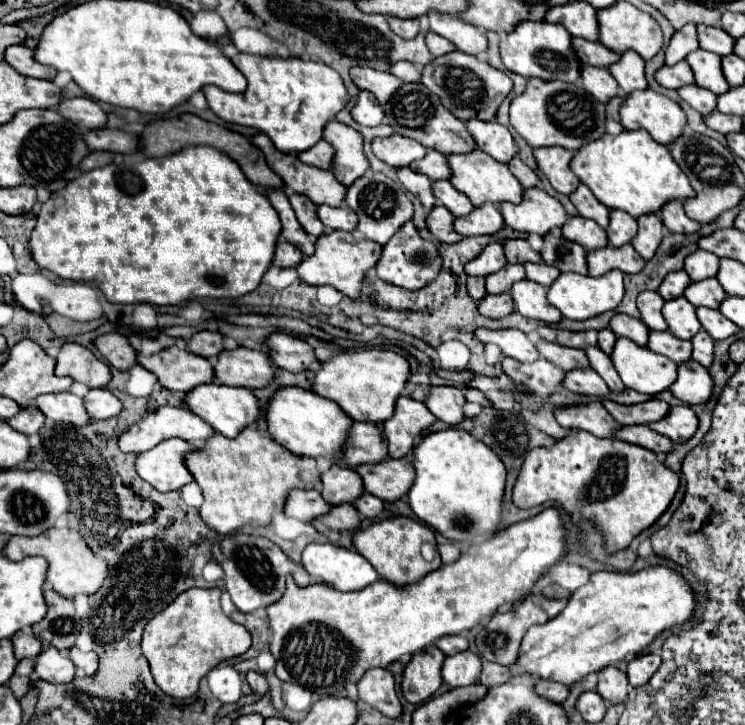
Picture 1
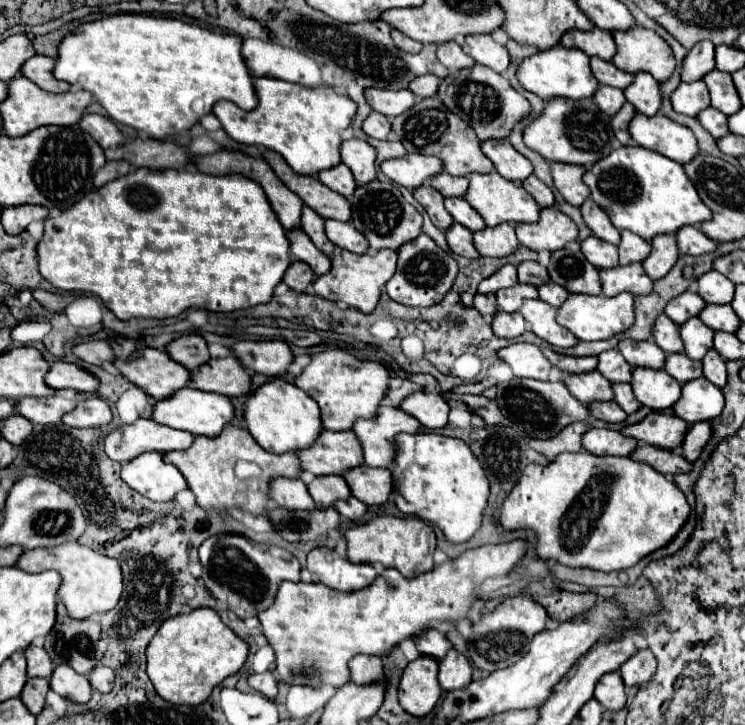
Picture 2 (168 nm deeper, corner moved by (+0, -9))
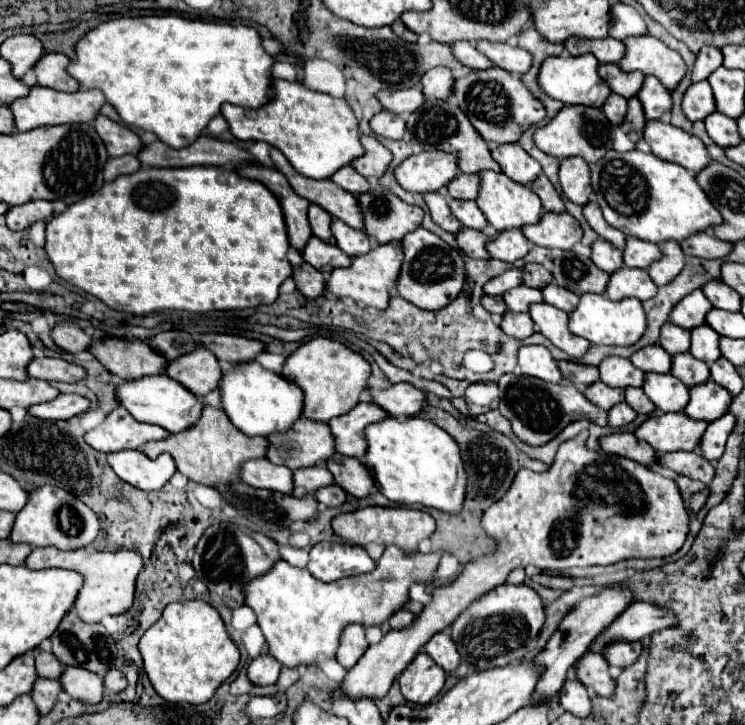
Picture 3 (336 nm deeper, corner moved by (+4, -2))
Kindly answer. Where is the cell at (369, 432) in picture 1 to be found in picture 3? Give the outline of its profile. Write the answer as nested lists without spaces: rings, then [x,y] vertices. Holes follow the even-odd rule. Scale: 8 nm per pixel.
[[[300,418],[288,432],[268,436],[268,460],[292,470],[324,464],[334,456],[334,434],[328,424]]]

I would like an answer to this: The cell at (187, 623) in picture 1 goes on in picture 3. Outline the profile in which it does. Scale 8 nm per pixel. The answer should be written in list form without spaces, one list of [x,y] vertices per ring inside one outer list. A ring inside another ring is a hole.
[[[204,600],[168,604],[164,608],[162,618],[156,624],[152,624],[140,638],[140,652],[144,658],[144,670],[154,686],[154,690],[168,702],[178,702],[178,704],[182,704],[182,702],[204,704],[206,700],[210,700],[214,690],[226,678],[230,678],[230,674],[236,670],[236,666],[240,662],[240,650],[234,644],[234,640],[228,636],[218,610],[212,608]]]

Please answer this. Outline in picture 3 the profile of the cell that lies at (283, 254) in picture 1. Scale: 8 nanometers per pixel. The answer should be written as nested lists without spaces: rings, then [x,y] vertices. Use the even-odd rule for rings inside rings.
[[[306,262],[302,266],[294,266],[292,278],[294,278],[296,288],[308,298],[316,298],[316,296],[320,296],[324,292],[324,276],[322,276],[322,272],[314,270]]]

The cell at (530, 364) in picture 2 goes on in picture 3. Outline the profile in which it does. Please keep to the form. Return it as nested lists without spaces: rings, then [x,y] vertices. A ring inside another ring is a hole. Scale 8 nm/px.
[[[520,346],[518,348],[518,366],[522,374],[536,376],[544,382],[560,382],[562,374],[556,366],[556,360],[544,346]]]

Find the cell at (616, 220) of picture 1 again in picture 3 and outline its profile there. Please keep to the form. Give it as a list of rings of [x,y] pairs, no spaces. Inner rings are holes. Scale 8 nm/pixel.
[[[626,238],[624,264],[630,268],[648,268],[660,258],[660,248],[652,242],[642,242],[640,238]]]

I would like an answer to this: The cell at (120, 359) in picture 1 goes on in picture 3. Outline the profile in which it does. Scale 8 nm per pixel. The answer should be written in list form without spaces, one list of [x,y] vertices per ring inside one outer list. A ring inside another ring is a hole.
[[[60,322],[60,324],[56,324],[54,330],[52,330],[52,340],[62,350],[66,350],[70,354],[88,350],[90,344],[92,344],[92,338],[84,330],[80,330],[76,324],[72,324],[72,322]]]

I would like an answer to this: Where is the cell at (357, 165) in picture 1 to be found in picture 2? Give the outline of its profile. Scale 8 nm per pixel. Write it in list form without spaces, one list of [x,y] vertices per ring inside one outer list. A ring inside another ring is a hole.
[[[348,139],[340,147],[342,163],[350,167],[358,185],[376,179],[376,149],[362,139]]]

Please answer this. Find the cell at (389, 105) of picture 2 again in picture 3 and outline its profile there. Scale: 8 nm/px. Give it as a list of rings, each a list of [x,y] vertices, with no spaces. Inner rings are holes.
[[[406,88],[406,90],[394,90],[394,92],[380,90],[378,92],[378,100],[382,102],[384,110],[394,112],[398,116],[408,116],[410,112],[418,110],[426,98],[424,98],[422,90]]]

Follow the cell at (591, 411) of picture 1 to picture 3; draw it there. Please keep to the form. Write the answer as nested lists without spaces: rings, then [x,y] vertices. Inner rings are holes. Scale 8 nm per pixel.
[[[632,432],[608,434],[600,438],[600,448],[608,454],[618,454],[644,466],[652,466],[656,462],[656,452],[648,446],[648,442],[640,442]]]

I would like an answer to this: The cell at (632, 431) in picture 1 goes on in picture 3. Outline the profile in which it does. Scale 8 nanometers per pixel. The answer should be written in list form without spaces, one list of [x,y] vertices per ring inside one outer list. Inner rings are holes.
[[[668,452],[658,456],[656,464],[704,484],[708,484],[714,476],[714,464],[696,452]]]

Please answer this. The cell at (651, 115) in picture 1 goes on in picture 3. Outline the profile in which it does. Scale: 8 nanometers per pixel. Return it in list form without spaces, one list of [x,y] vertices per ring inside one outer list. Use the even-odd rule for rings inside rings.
[[[646,120],[644,140],[658,158],[678,162],[694,174],[710,162],[702,140],[672,124],[664,124],[660,120]]]

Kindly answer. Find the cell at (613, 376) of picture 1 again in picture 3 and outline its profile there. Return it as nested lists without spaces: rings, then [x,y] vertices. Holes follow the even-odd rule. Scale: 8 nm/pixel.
[[[628,386],[628,388],[624,390],[624,402],[626,402],[632,410],[636,410],[638,414],[650,414],[650,412],[654,410],[652,402],[646,398],[646,394],[644,394],[640,388]]]

